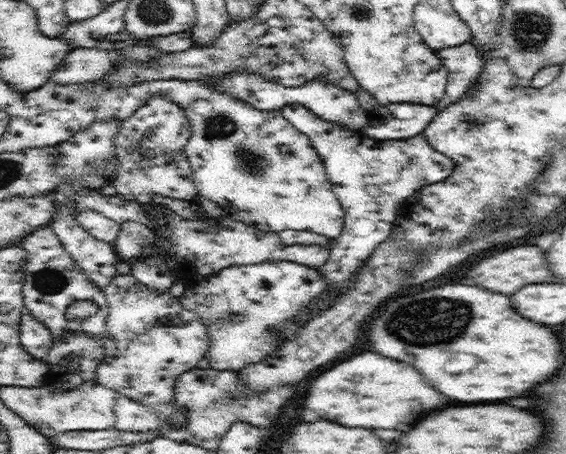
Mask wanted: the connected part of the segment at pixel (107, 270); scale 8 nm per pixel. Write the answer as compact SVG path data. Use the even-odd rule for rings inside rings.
M118 119L114 121L98 121L96 125L90 125L90 129L84 129L82 133L74 135L72 141L68 143L62 143L60 147L60 163L58 163L58 175L60 177L66 177L66 179L76 179L74 183L70 181L64 181L62 179L62 185L58 187L58 191L54 191L54 203L56 203L56 215L54 215L54 223L50 225L58 237L62 237L62 243L66 245L66 249L74 255L74 259L78 261L78 265L86 271L86 275L96 283L100 285L100 289L106 289L106 285L112 283L112 279L116 277L116 263L118 263L118 253L114 251L114 247L110 243L104 243L102 239L94 237L88 229L82 227L82 223L78 221L78 211L76 211L76 193L84 193L88 191L90 187L84 185L84 177L96 173L98 169L104 167L104 161L116 157L116 135L120 133L120 127L122 123Z

